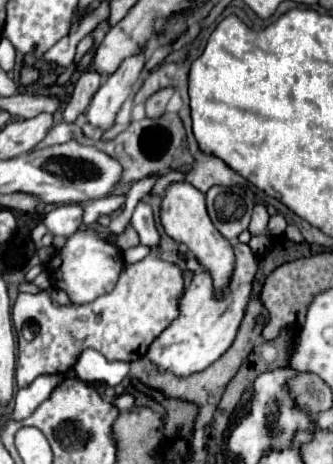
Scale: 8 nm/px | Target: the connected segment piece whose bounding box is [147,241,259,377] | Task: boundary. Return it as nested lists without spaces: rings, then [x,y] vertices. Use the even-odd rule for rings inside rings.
[[[237,241],[233,245],[235,251],[235,269],[229,285],[221,291],[213,291],[213,279],[207,269],[195,273],[191,285],[185,289],[185,297],[181,299],[181,313],[169,329],[165,329],[149,347],[147,357],[161,369],[171,371],[177,377],[187,377],[191,373],[207,369],[213,361],[217,361],[233,343],[239,325],[245,317],[247,303],[253,291],[253,279],[259,267],[259,261],[247,243]]]

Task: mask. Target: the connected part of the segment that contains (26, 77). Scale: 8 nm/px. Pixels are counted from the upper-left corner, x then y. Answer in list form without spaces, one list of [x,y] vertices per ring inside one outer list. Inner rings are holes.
[[[23,65],[21,69],[21,85],[33,85],[41,77],[41,71],[35,65]]]

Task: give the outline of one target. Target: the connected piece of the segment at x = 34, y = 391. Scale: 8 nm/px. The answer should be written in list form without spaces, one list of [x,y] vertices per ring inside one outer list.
[[[41,375],[31,385],[27,385],[25,389],[19,389],[17,397],[15,397],[15,409],[13,409],[11,417],[15,421],[27,419],[51,395],[51,391],[61,381],[63,381],[63,375]]]

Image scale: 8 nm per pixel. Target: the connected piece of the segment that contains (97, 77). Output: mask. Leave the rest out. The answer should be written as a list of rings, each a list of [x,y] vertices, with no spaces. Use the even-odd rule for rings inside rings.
[[[89,67],[89,69],[85,69],[85,71],[81,73],[81,77],[79,77],[79,81],[77,81],[77,85],[75,85],[73,99],[71,99],[71,103],[67,105],[67,109],[63,111],[63,119],[65,119],[67,123],[73,123],[73,121],[87,109],[91,97],[95,95],[95,91],[97,91],[99,85],[101,85],[101,79],[103,79],[101,73],[95,71],[93,67]]]

